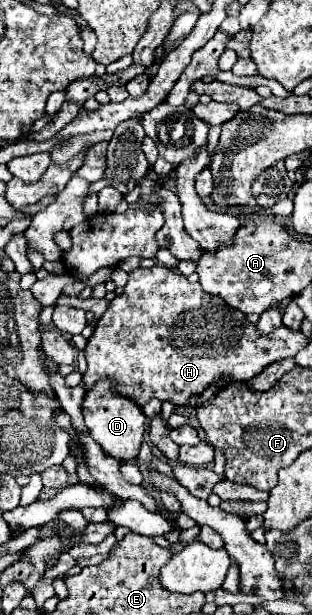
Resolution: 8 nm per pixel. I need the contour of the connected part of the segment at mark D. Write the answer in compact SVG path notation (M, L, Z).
M100 382L100 386L92 390L92 394L84 396L84 422L90 428L90 436L106 456L116 458L118 462L126 462L138 456L146 416L136 404L128 402L128 398L116 398L116 394L108 394L108 382Z

